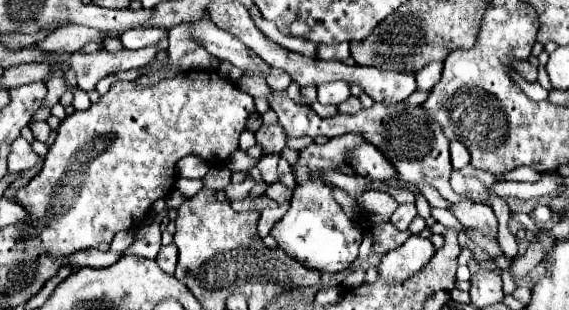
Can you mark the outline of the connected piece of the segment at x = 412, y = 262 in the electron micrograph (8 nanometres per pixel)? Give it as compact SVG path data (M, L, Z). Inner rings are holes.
M411 235L401 247L389 251L379 263L379 275L385 283L395 283L399 279L411 277L419 269L423 269L435 253L435 247L429 239L421 239L419 235Z

